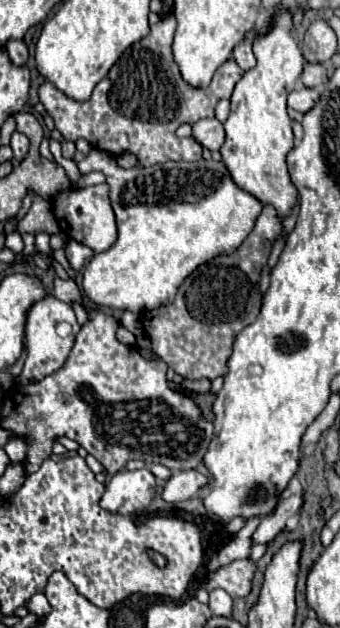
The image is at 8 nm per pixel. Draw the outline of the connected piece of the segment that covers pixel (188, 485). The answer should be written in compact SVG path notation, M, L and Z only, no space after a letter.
M178 470L174 472L162 490L162 498L166 502L182 502L192 498L202 486L206 486L208 478L198 470Z

